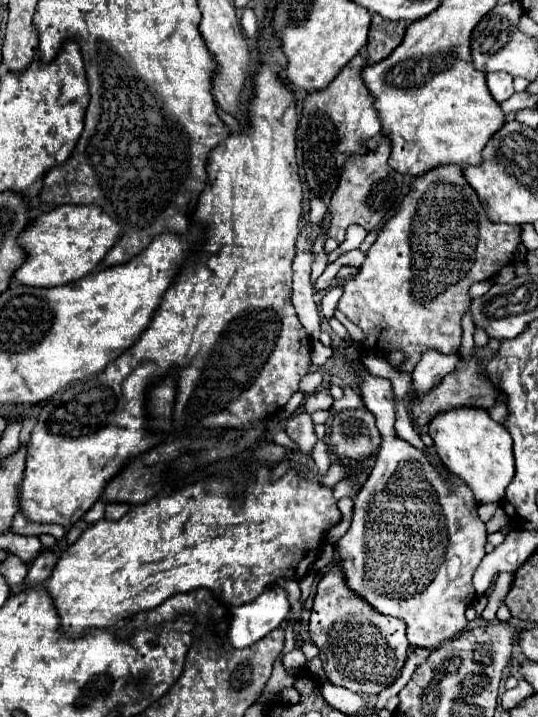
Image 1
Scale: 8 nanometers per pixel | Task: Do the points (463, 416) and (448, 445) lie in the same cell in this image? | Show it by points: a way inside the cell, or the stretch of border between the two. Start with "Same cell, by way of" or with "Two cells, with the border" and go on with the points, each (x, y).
Same cell, by way of (458, 434)

